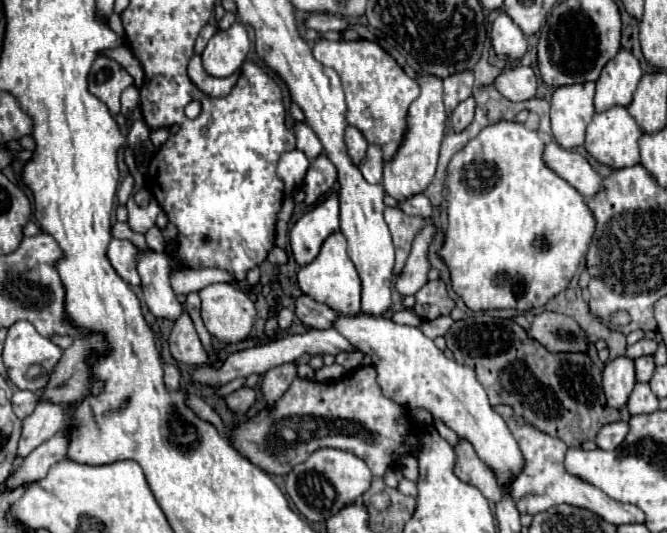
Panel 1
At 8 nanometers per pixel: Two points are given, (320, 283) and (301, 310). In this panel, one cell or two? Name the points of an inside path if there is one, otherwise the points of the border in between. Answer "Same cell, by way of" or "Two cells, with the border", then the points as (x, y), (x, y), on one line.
Two cells, with the border (303, 294), (308, 295), (311, 299), (316, 299), (319, 303), (332, 307), (335, 311), (340, 311), (343, 317)

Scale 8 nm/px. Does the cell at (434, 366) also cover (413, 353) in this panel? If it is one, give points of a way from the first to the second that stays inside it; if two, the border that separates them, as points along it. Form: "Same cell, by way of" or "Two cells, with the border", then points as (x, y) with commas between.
Same cell, by way of (422, 359)

